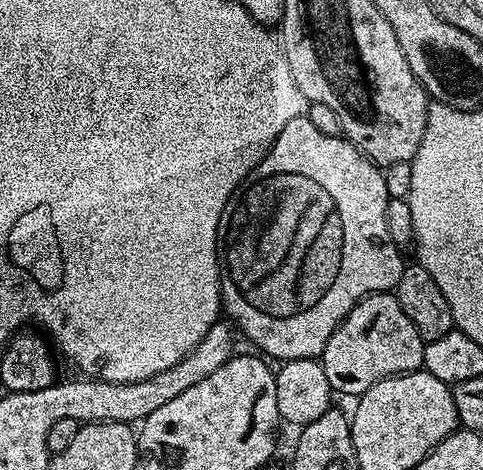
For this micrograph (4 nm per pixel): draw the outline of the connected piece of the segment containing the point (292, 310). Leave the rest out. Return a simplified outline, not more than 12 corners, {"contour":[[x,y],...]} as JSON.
{"contour":[[307,115],[226,202],[223,315],[317,359],[406,267],[388,184]]}

